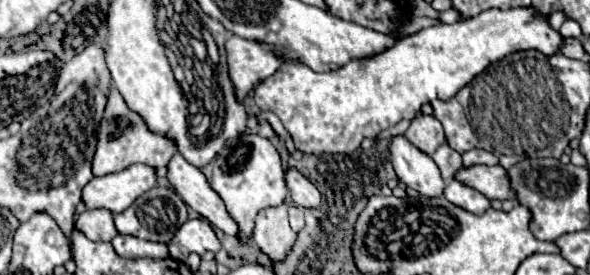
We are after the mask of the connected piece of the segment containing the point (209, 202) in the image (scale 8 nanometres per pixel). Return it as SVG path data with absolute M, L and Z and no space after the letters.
M176 153L176 157L172 157L172 161L168 163L168 181L174 185L174 189L188 207L198 211L226 235L238 239L238 223L226 211L222 197L210 187L202 169L190 165L180 153Z

